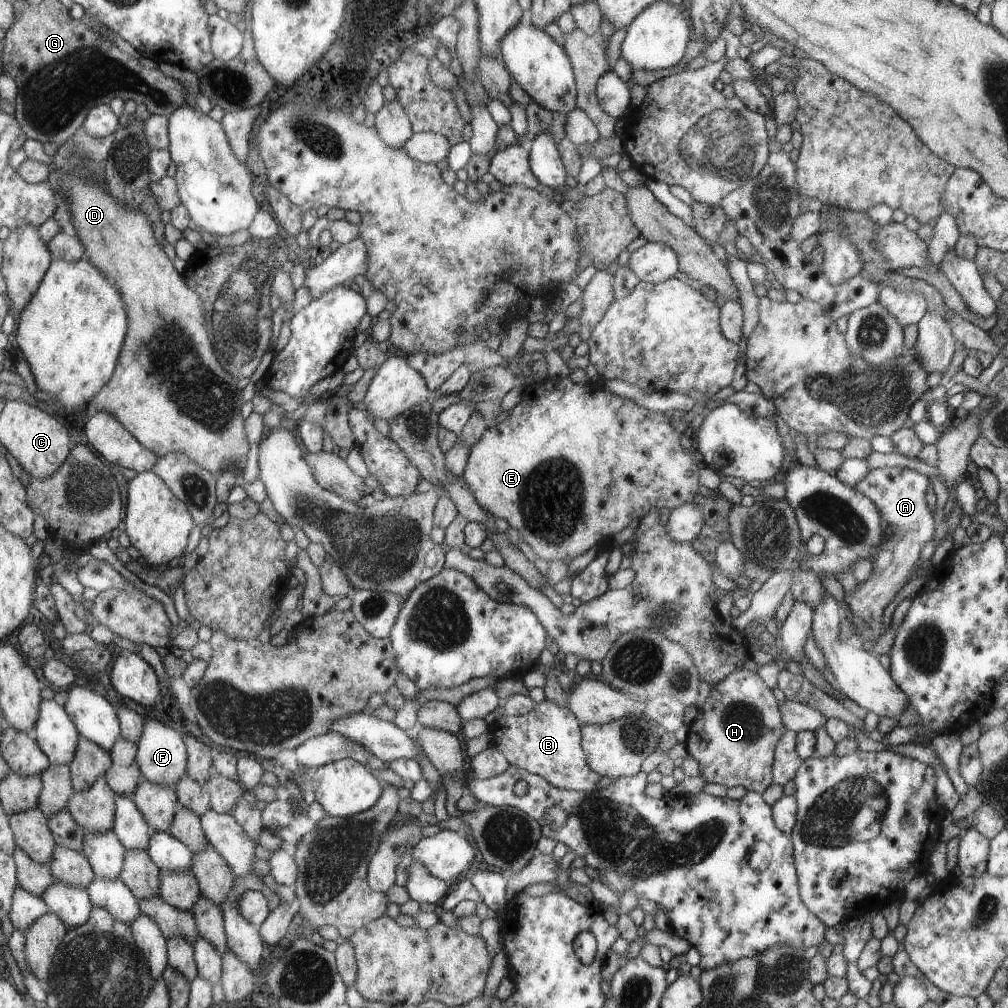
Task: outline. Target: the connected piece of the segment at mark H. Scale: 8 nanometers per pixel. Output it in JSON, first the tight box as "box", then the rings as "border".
{"box":[686,669,786,793],"border":[[[742,669],[712,687],[710,694],[698,707],[696,717],[688,727],[686,752],[699,764],[700,775],[706,782],[723,784],[727,787],[742,786],[746,790],[762,793],[774,781],[775,748],[786,733],[783,712],[778,712],[778,702],[772,690],[764,684],[758,673]]]}

